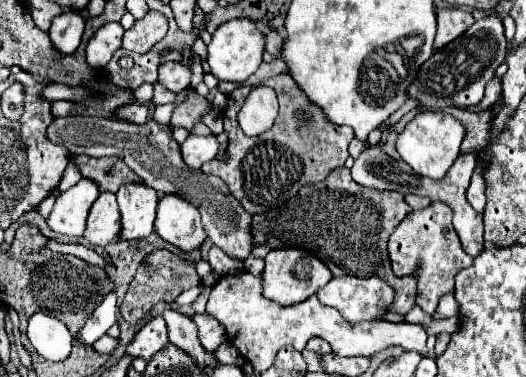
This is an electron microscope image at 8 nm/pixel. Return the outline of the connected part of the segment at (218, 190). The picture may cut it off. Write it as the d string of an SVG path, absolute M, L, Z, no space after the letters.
M64 116L50 122L46 136L50 142L68 148L74 156L120 156L144 180L144 184L154 188L158 194L174 194L192 202L202 214L208 238L226 254L238 260L246 260L250 256L250 214L238 204L238 200L234 200L234 196L230 196L230 190L218 176L206 176L202 170L192 170L184 164L180 146L172 138L172 130L168 126L160 126L154 120L148 120L144 126L136 126L126 120Z

